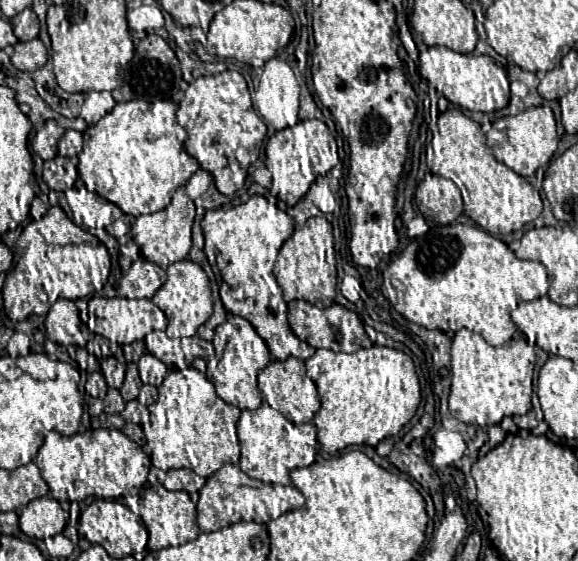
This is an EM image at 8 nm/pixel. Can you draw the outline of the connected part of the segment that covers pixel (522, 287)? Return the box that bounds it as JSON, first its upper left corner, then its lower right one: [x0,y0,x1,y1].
[381,223,549,347]

